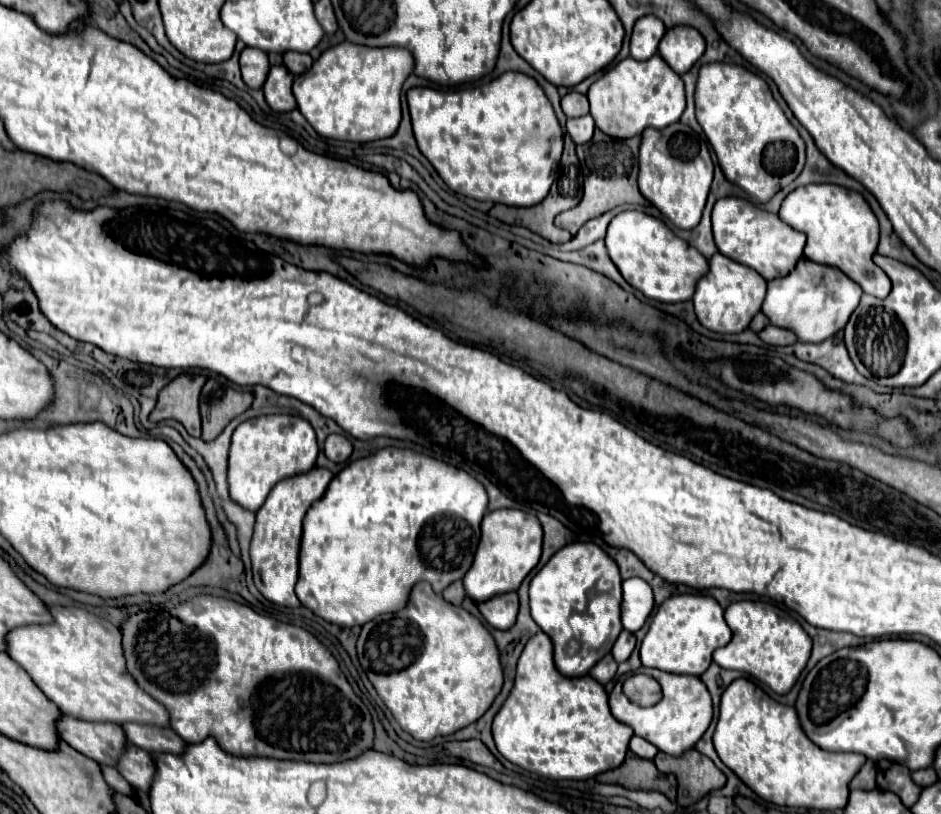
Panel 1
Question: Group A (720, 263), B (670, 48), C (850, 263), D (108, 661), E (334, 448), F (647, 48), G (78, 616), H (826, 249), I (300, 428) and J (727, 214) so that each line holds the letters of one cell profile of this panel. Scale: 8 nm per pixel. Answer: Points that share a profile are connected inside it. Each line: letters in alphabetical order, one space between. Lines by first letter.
A
B
C H
D G
E
F
I
J

